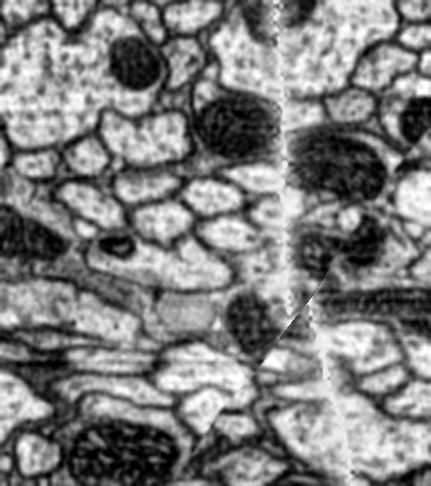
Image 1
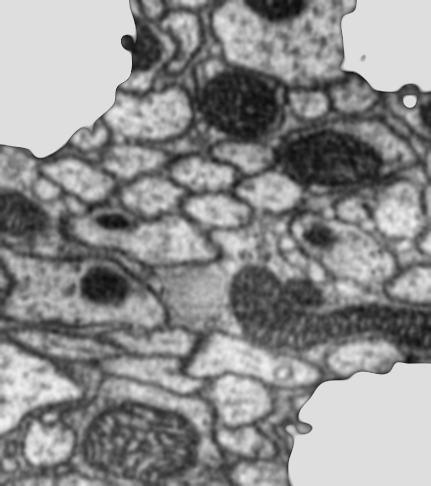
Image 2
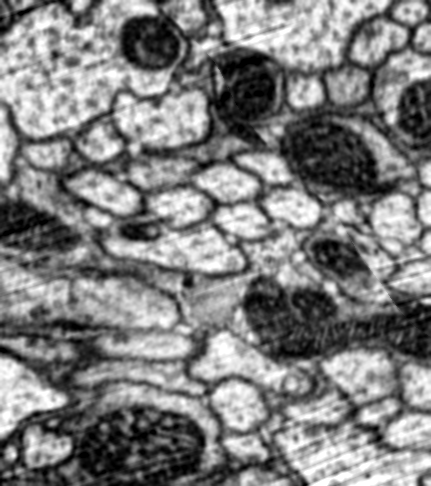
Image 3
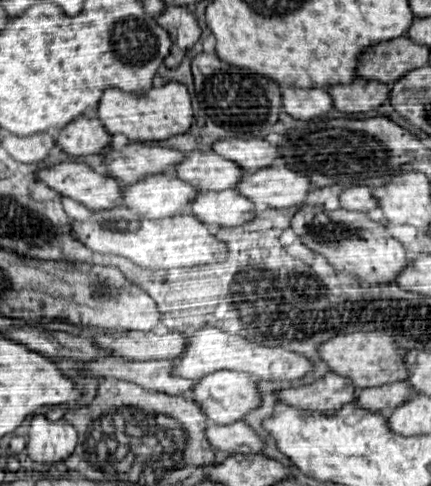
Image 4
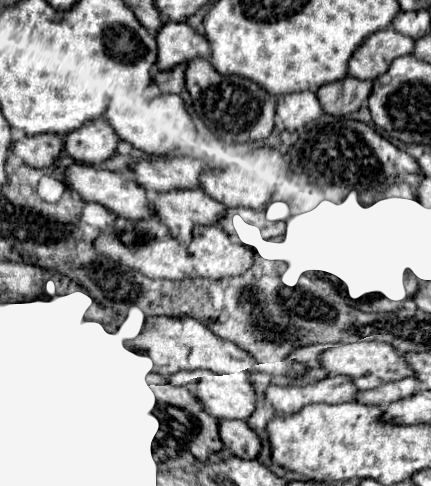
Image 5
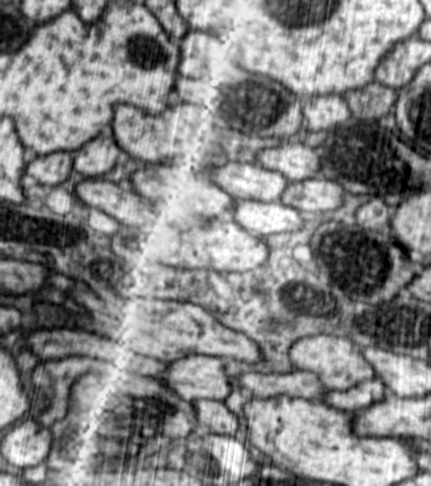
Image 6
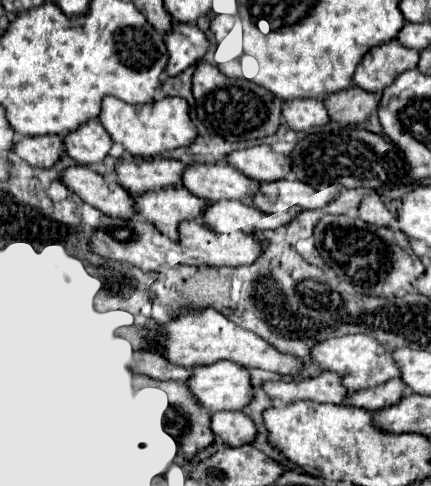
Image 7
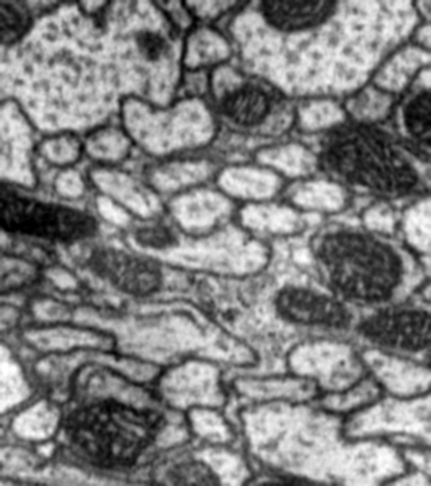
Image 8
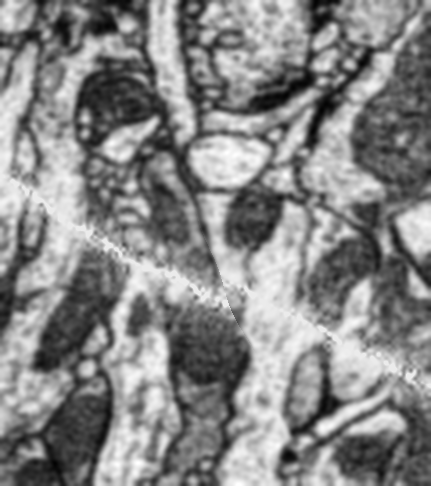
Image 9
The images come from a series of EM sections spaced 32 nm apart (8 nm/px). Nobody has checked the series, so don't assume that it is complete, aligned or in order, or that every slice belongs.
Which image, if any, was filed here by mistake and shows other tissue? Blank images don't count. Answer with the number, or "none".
9

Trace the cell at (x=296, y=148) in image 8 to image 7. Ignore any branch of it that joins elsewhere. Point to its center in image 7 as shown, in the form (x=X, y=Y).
(x=262, y=162)

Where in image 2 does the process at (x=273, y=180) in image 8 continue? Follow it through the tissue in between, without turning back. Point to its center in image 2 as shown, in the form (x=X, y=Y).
(x=200, y=174)

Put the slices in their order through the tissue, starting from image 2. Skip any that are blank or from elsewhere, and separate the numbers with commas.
2, 4, 3, 1, 7, 5, 6, 8

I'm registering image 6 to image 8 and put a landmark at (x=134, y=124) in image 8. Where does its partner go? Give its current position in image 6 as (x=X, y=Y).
(x=127, y=133)

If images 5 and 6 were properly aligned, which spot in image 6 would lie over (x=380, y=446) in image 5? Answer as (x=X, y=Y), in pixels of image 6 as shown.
(x=360, y=457)

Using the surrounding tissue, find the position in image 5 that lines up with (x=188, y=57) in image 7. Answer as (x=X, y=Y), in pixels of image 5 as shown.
(x=177, y=53)

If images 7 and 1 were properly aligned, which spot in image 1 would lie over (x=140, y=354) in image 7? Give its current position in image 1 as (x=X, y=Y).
(x=122, y=379)

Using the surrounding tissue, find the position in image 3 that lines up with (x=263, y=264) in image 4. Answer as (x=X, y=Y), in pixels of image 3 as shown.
(x=274, y=278)

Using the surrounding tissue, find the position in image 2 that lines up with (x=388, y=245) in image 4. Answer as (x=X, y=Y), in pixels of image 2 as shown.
(x=384, y=257)

